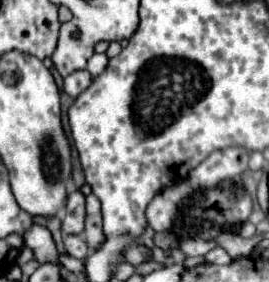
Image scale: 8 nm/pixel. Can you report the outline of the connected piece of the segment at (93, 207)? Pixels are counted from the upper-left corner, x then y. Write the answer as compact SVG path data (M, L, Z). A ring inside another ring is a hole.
M87 195L87 219L85 219L83 237L85 237L87 245L91 247L91 251L97 249L97 245L101 245L101 241L103 241L101 205L99 205L99 199L95 195Z

